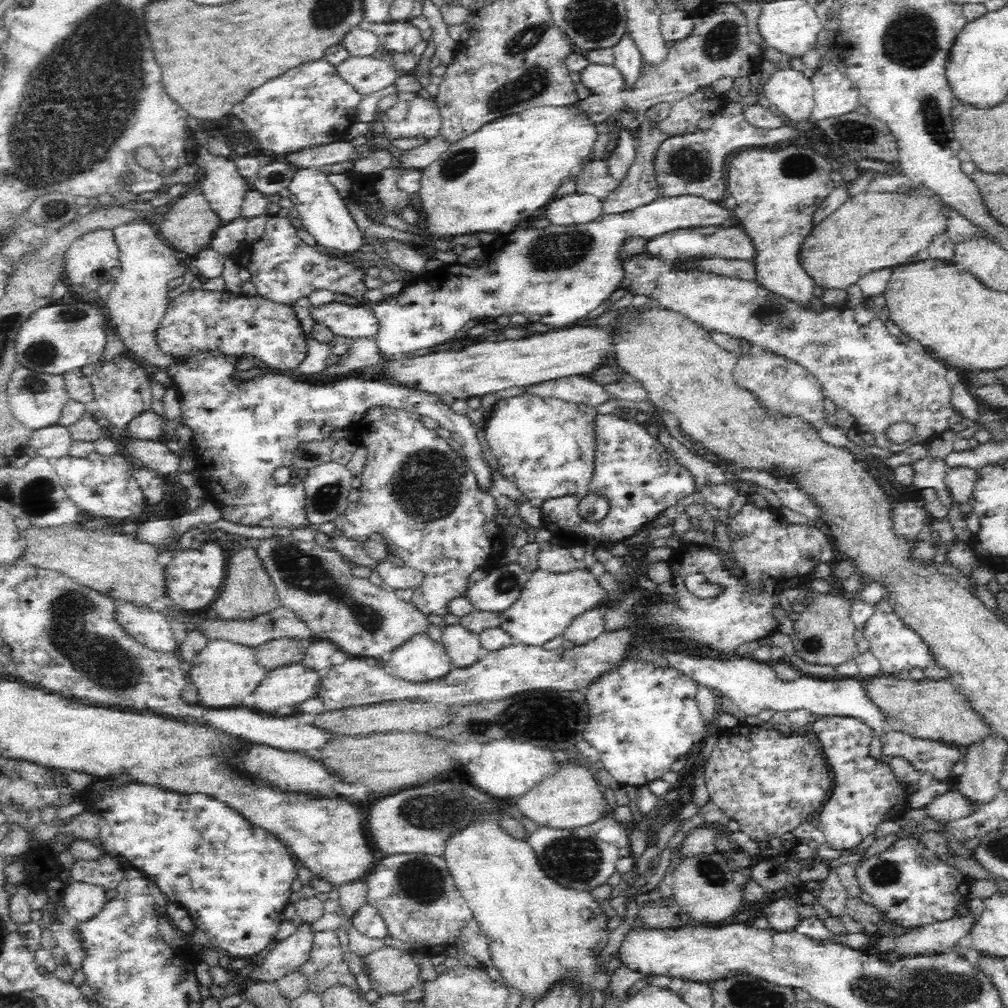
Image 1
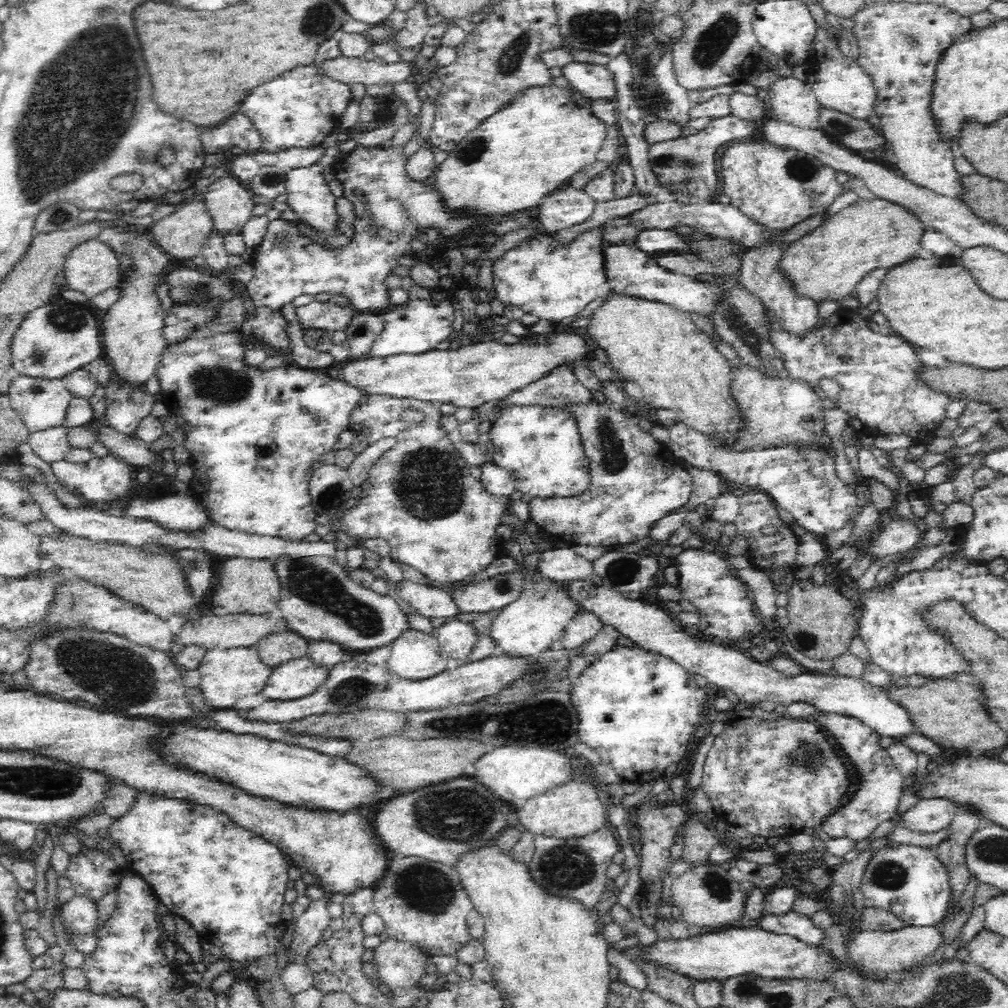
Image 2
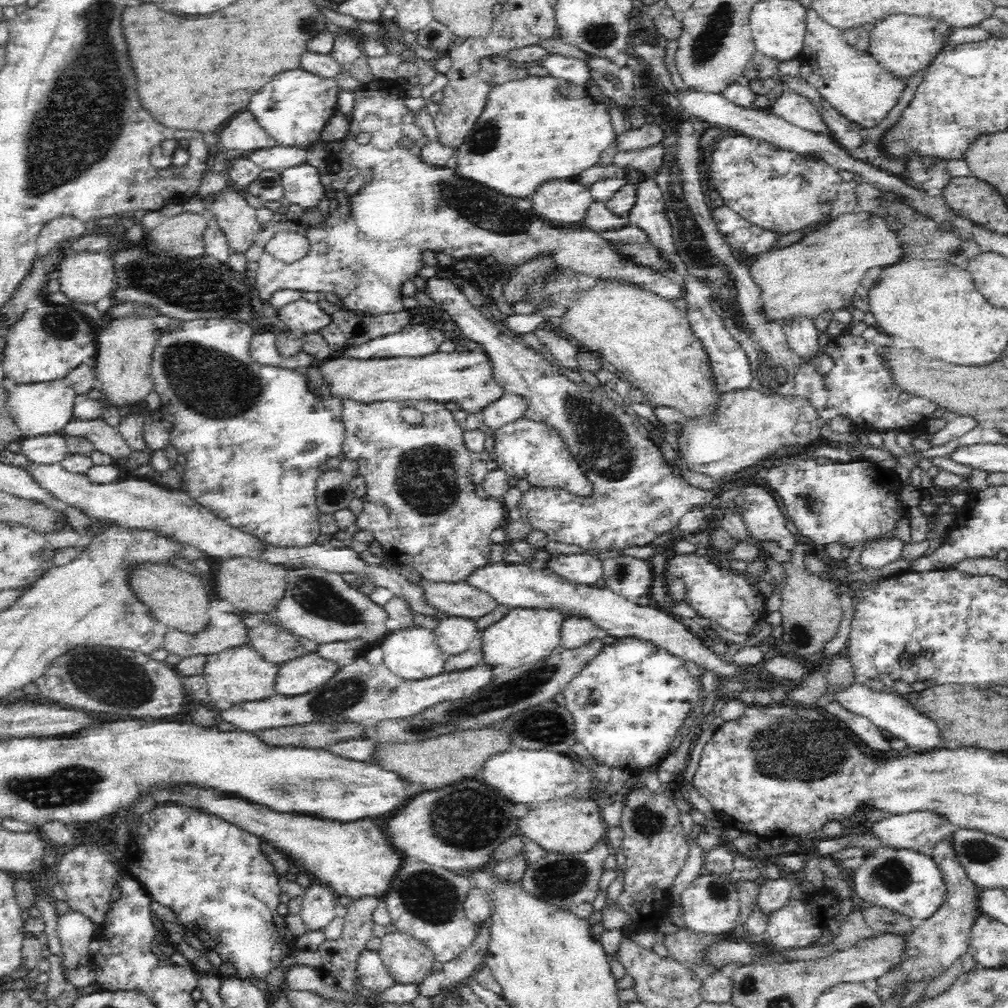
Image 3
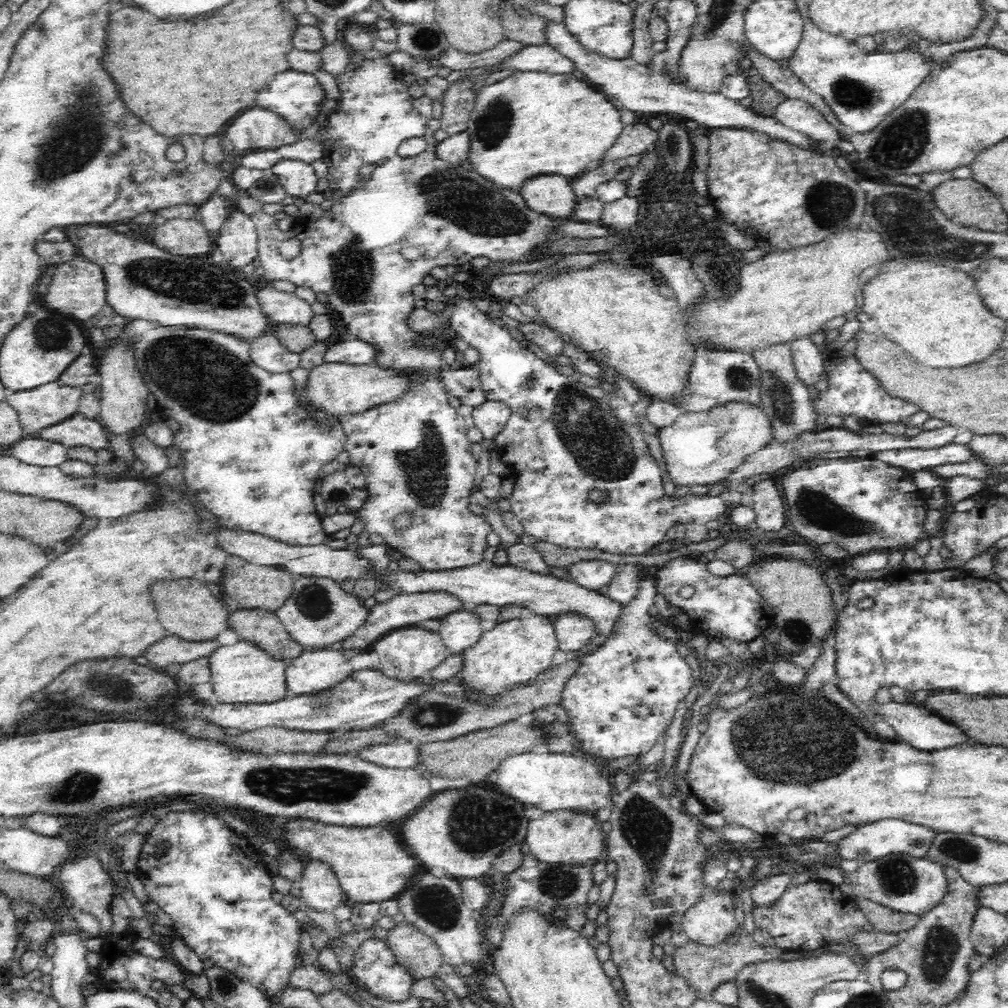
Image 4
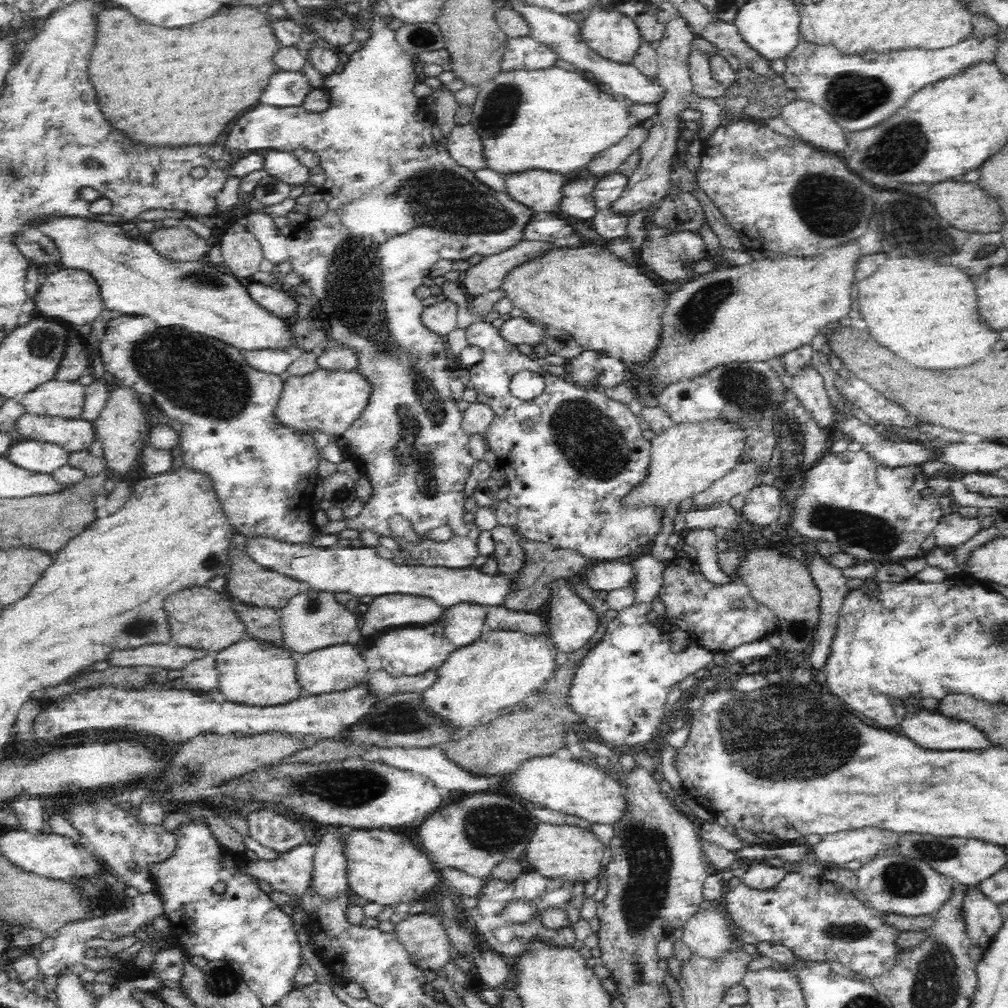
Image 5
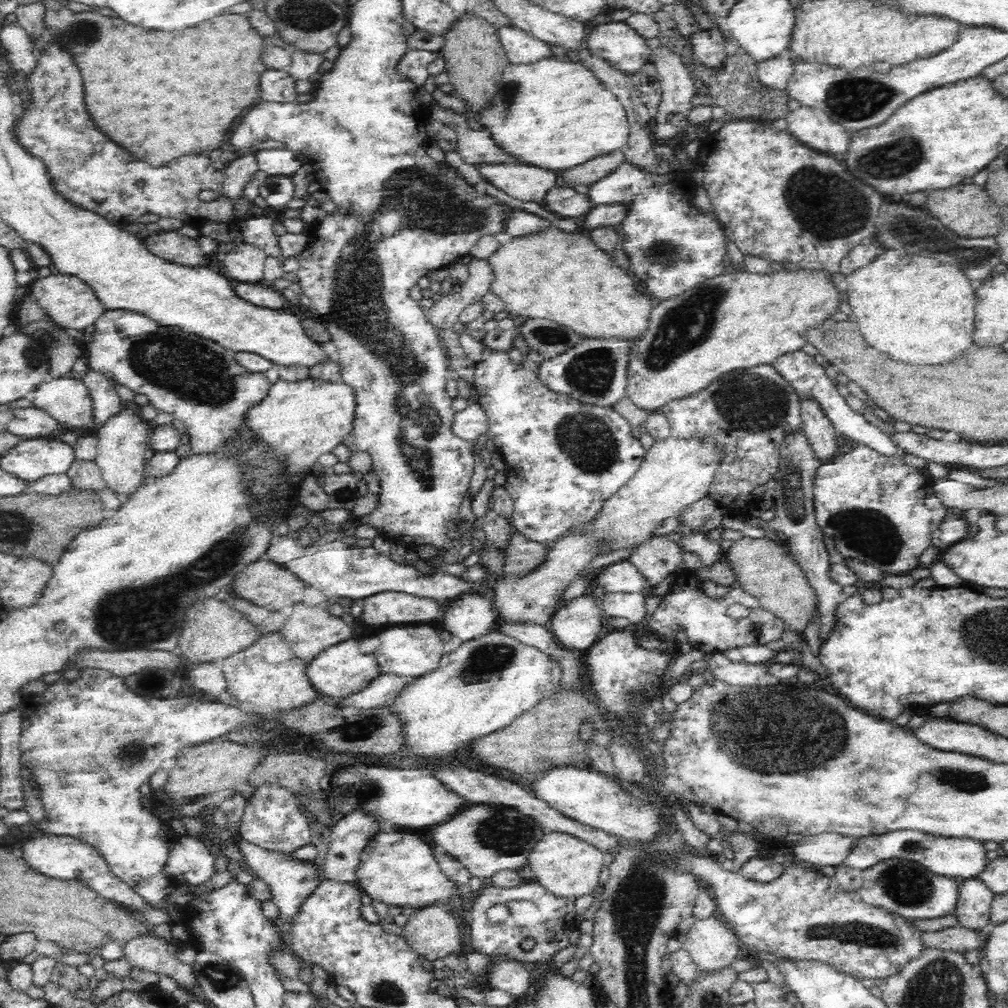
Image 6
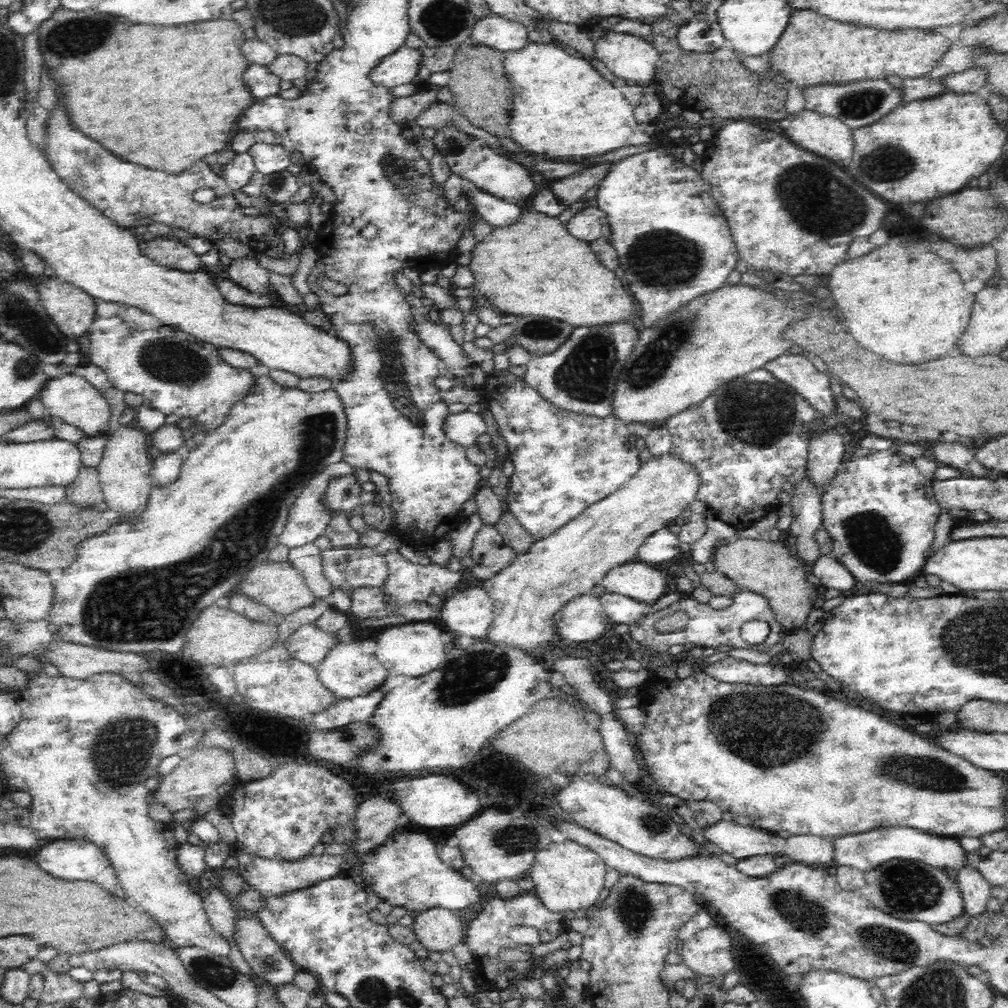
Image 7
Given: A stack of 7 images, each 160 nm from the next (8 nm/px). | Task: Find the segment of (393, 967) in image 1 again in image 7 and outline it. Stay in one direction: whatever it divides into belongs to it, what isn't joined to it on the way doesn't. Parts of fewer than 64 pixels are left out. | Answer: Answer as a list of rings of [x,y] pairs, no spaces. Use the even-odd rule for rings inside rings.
[[[429,908],[413,917],[413,930],[418,942],[432,952],[448,952],[465,942],[465,931],[458,914],[445,908]]]

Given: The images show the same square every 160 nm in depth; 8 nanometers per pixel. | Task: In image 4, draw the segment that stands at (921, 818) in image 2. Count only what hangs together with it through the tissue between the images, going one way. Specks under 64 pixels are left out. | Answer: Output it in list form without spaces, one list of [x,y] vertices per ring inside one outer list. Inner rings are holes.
[[[880,820],[877,822],[860,824],[856,830],[838,840],[838,854],[842,859],[852,859],[859,864],[883,857],[890,853],[904,853],[913,857],[927,857],[928,848],[936,838],[936,830],[930,826],[906,822],[906,820]]]

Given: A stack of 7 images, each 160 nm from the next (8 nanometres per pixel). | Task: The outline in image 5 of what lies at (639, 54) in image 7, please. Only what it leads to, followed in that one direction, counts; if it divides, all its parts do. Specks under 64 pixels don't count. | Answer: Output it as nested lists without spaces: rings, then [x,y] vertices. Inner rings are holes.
[[[590,6],[583,11],[583,15],[579,29],[590,48],[614,62],[633,61],[641,39],[634,18],[602,6]]]

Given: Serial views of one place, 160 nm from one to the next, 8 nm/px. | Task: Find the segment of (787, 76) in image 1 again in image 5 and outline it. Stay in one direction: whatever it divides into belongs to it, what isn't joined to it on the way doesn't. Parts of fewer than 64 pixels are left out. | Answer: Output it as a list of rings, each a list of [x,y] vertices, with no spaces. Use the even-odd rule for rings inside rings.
[[[798,99],[781,106],[779,111],[784,122],[800,136],[800,141],[828,152],[838,152],[847,146],[843,128],[816,103]]]

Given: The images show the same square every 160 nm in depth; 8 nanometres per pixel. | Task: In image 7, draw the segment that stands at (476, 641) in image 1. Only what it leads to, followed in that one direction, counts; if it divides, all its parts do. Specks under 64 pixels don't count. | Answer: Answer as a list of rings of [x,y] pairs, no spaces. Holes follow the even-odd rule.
[[[472,586],[452,595],[440,607],[439,618],[456,636],[486,638],[493,621],[494,609],[488,591]]]

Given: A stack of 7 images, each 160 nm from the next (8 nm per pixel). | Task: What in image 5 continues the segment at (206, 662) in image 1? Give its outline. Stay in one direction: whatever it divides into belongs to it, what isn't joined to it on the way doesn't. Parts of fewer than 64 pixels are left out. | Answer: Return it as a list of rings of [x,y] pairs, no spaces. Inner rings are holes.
[[[244,638],[216,652],[214,659],[219,674],[217,688],[226,696],[227,702],[248,706],[278,706],[296,698],[310,696],[304,694],[296,683],[297,655],[293,656],[290,649]]]

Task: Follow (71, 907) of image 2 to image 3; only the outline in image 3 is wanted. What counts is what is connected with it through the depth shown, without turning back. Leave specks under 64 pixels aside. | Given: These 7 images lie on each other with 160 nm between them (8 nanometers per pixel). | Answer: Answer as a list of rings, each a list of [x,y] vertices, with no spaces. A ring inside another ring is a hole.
[[[70,909],[57,917],[57,933],[65,953],[60,966],[64,970],[80,965],[84,956],[91,955],[89,944],[97,935],[94,933],[94,921],[80,911]]]

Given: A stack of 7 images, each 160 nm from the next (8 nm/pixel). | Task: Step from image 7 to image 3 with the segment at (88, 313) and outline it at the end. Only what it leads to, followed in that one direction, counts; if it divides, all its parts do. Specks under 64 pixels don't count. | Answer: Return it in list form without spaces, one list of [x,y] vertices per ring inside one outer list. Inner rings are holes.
[[[79,250],[69,252],[56,268],[60,272],[58,280],[60,291],[66,295],[70,302],[78,304],[96,304],[104,296],[111,296],[116,287],[117,268],[110,252],[96,252]]]

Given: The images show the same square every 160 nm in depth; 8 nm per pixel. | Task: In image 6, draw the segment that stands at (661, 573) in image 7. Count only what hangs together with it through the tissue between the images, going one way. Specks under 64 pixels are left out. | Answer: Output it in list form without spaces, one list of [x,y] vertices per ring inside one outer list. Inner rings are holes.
[[[628,560],[608,564],[593,577],[607,593],[640,593],[648,586],[640,571]]]

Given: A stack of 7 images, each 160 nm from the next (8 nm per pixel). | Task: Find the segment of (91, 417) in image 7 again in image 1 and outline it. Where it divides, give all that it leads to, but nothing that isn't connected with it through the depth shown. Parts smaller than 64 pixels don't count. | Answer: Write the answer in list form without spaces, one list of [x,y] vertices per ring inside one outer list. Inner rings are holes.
[[[18,364],[9,376],[7,401],[13,417],[26,428],[35,431],[58,424],[61,410],[69,401],[69,396],[63,375],[42,373]]]

